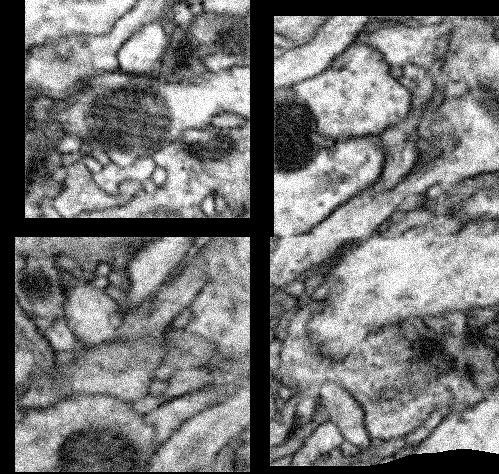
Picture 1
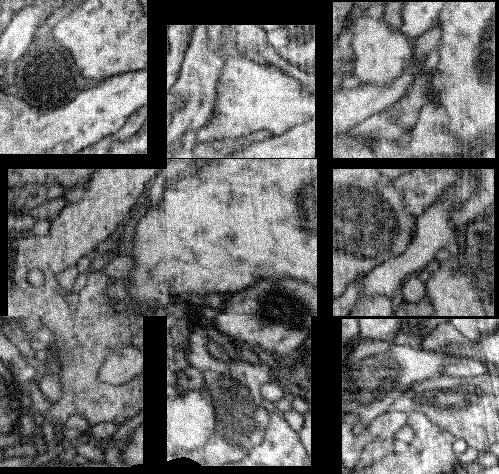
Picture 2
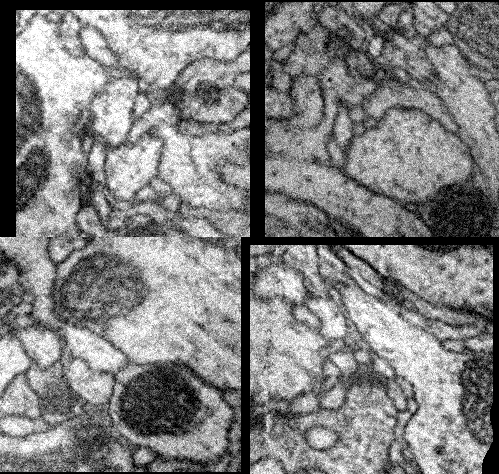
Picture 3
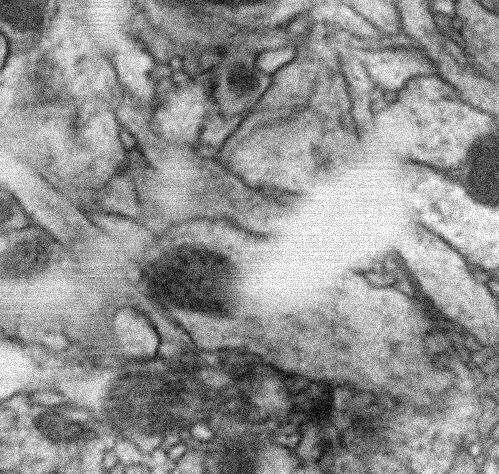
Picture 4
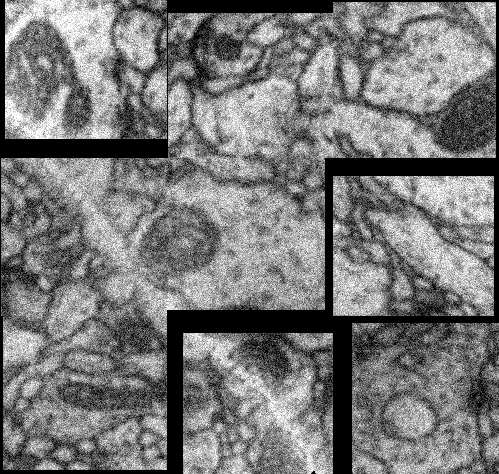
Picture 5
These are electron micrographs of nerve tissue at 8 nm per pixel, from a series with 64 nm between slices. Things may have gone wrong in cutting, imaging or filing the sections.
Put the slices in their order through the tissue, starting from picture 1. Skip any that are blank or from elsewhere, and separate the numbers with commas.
1, 4, 2, 5, 3

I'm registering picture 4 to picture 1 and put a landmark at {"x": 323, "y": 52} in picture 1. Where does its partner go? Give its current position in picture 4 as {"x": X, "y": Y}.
{"x": 464, "y": 83}

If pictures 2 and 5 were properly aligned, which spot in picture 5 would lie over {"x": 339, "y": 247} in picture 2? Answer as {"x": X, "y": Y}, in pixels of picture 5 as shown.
{"x": 197, "y": 264}

